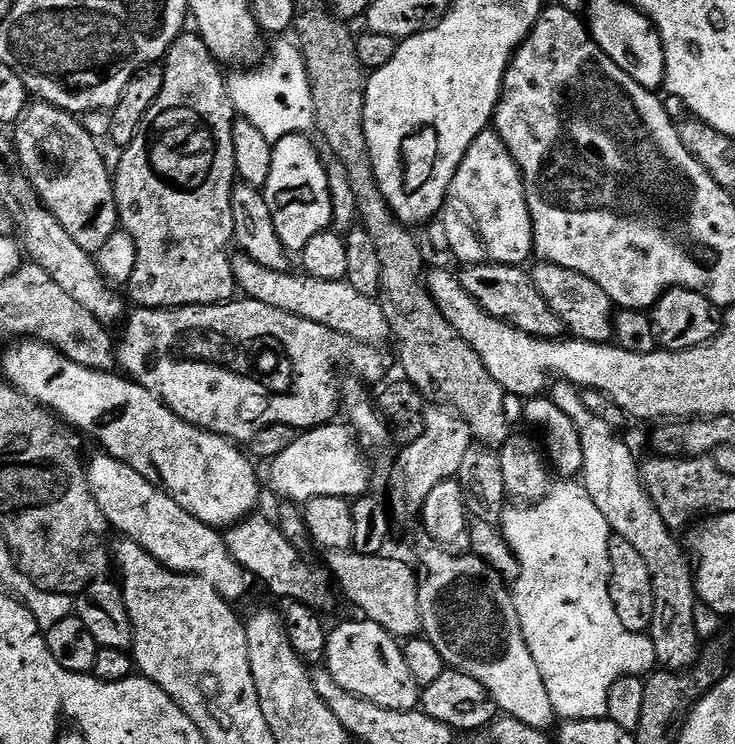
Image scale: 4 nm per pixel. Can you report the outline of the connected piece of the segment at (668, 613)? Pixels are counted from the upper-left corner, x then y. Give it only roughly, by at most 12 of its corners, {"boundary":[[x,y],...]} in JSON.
{"boundary":[[557,379],[584,489],[654,582],[657,665],[700,659],[693,561],[666,526],[617,428]]}

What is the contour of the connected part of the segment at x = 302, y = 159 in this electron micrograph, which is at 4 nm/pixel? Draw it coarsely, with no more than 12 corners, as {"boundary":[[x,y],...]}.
{"boundary":[[304,134],[274,144],[262,189],[292,254],[333,227],[326,160]]}

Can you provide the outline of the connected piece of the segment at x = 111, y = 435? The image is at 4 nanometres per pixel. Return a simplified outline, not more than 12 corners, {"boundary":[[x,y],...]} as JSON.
{"boundary":[[35,338],[2,374],[217,530],[257,465],[127,375]]}

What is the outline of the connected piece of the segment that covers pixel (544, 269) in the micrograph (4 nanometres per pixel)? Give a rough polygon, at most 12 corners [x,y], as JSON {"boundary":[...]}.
{"boundary":[[549,260],[530,275],[575,339],[613,339],[614,305],[586,274]]}

